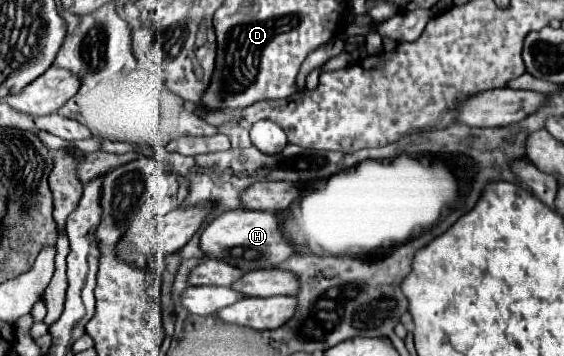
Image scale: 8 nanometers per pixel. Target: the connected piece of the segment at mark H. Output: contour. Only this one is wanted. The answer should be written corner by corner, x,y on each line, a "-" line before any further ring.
249,209
223,211
215,219
211,219
207,227
201,231
199,247
207,257
239,267
241,271
271,269
295,253
295,249
281,235
279,217
275,217
273,213
249,211

